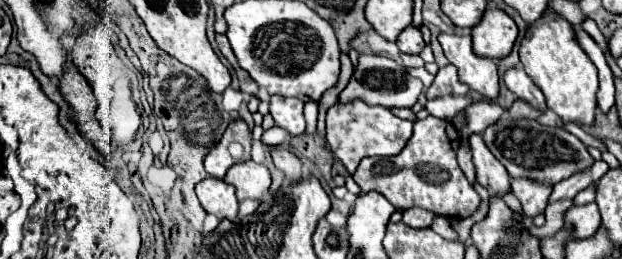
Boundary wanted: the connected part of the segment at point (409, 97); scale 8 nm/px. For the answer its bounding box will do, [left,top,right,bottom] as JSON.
[337,56,423,108]

